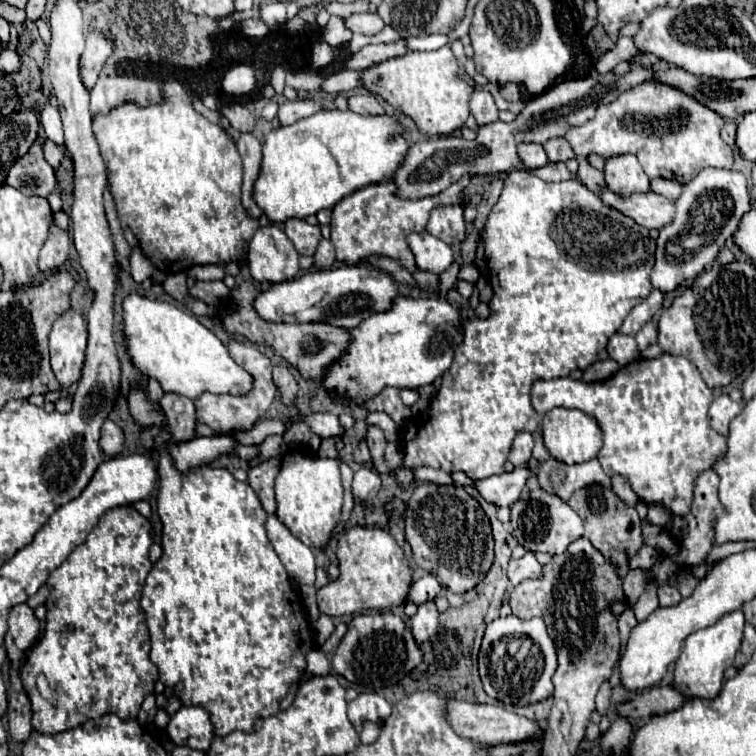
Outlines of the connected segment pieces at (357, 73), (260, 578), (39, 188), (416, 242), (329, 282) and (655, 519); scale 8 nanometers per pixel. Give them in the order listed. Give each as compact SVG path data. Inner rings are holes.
M341 70L337 74L331 74L323 82L323 90L329 94L341 94L341 92L351 92L361 86L361 70Z
M159 454L157 508L163 522L163 556L149 572L141 596L151 634L151 662L159 668L161 682L173 688L185 706L201 704L209 710L217 736L233 730L253 732L255 718L275 714L291 682L303 676L305 654L313 646L303 604L267 540L267 514L253 488L235 480L229 470L203 464L179 474L167 454Z
M33 144L31 150L13 164L7 184L27 196L49 196L53 192L57 186L55 168L45 160L43 146Z
M411 232L411 234L407 234L407 244L409 244L409 248L415 256L415 262L421 270L441 274L453 262L451 248L443 240L431 236L429 232Z
M365 262L353 266L337 266L331 270L313 270L297 280L273 284L255 298L255 310L269 322L329 322L353 330L371 314L391 310L399 296L397 284L387 272Z
M647 504L647 516L645 516L645 522L663 528L671 518L673 518L673 514L671 514L663 504Z

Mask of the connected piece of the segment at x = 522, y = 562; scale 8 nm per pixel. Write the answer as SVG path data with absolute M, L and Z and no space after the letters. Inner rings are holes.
M527 552L519 560L509 562L509 580L513 586L517 586L527 578L541 578L541 576L543 576L543 566L537 562L537 558L531 552Z

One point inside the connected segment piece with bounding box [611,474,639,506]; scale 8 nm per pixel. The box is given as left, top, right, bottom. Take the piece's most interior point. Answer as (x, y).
(621, 487)

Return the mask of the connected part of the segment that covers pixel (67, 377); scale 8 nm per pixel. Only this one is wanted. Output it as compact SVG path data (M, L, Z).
M67 310L55 320L53 330L49 334L49 350L51 350L51 368L61 388L69 388L73 382L79 382L85 362L85 350L87 350L87 322L79 312Z

